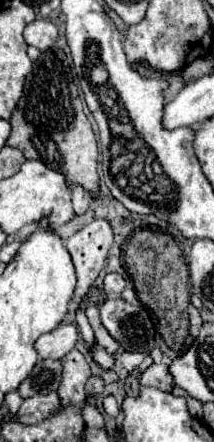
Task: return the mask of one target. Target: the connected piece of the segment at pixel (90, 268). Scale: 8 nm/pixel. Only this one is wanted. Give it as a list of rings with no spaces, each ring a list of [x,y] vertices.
[[[102,218],[92,220],[64,242],[76,268],[78,286],[82,286],[82,294],[74,294],[72,298],[76,304],[82,302],[82,298],[88,294],[90,286],[94,284],[96,276],[104,268],[108,248],[112,246],[112,242],[114,242],[114,232],[110,224]]]

